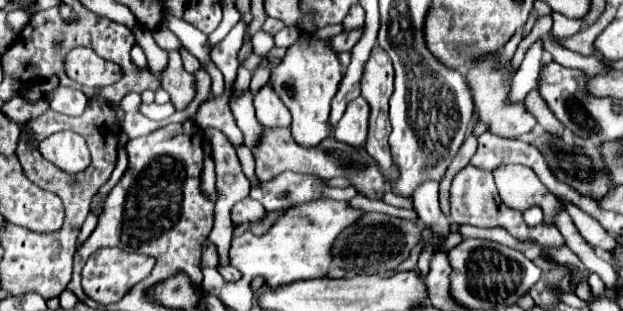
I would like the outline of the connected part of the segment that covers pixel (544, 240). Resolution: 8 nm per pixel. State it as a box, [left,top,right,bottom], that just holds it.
[450,165,566,251]

